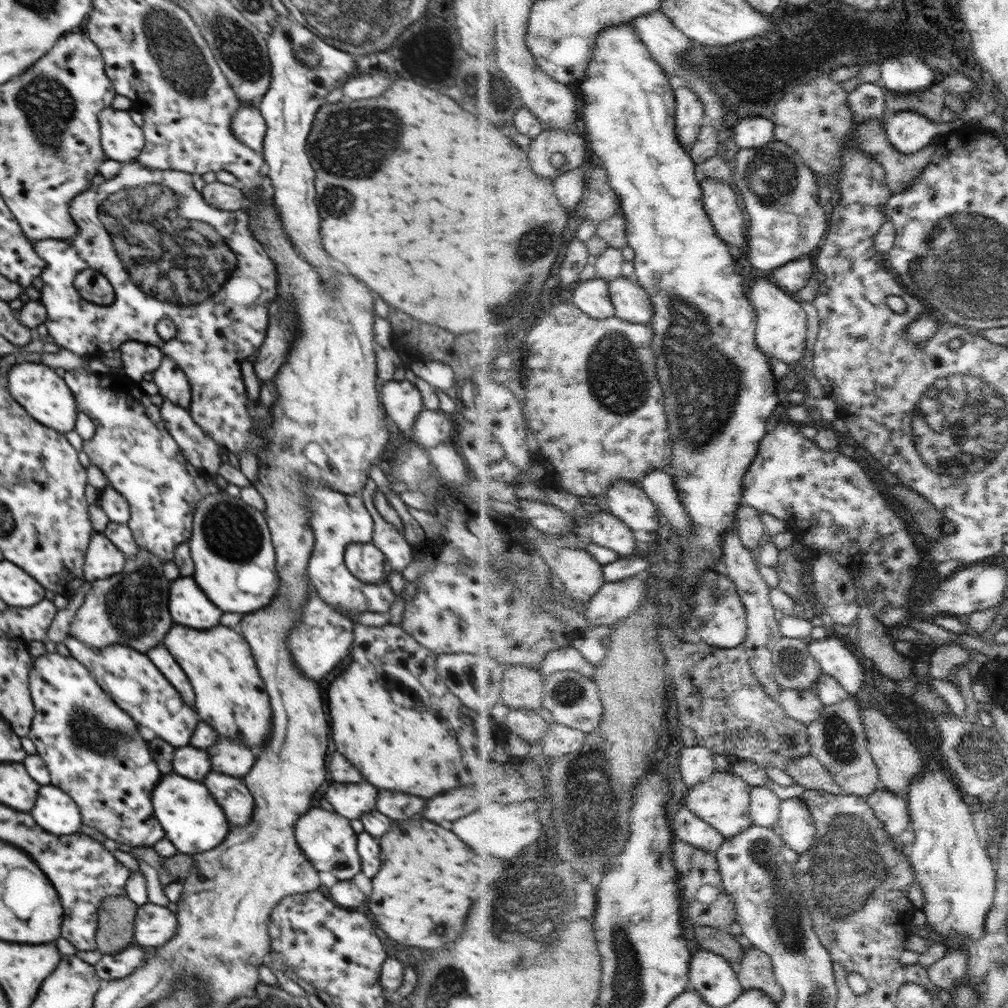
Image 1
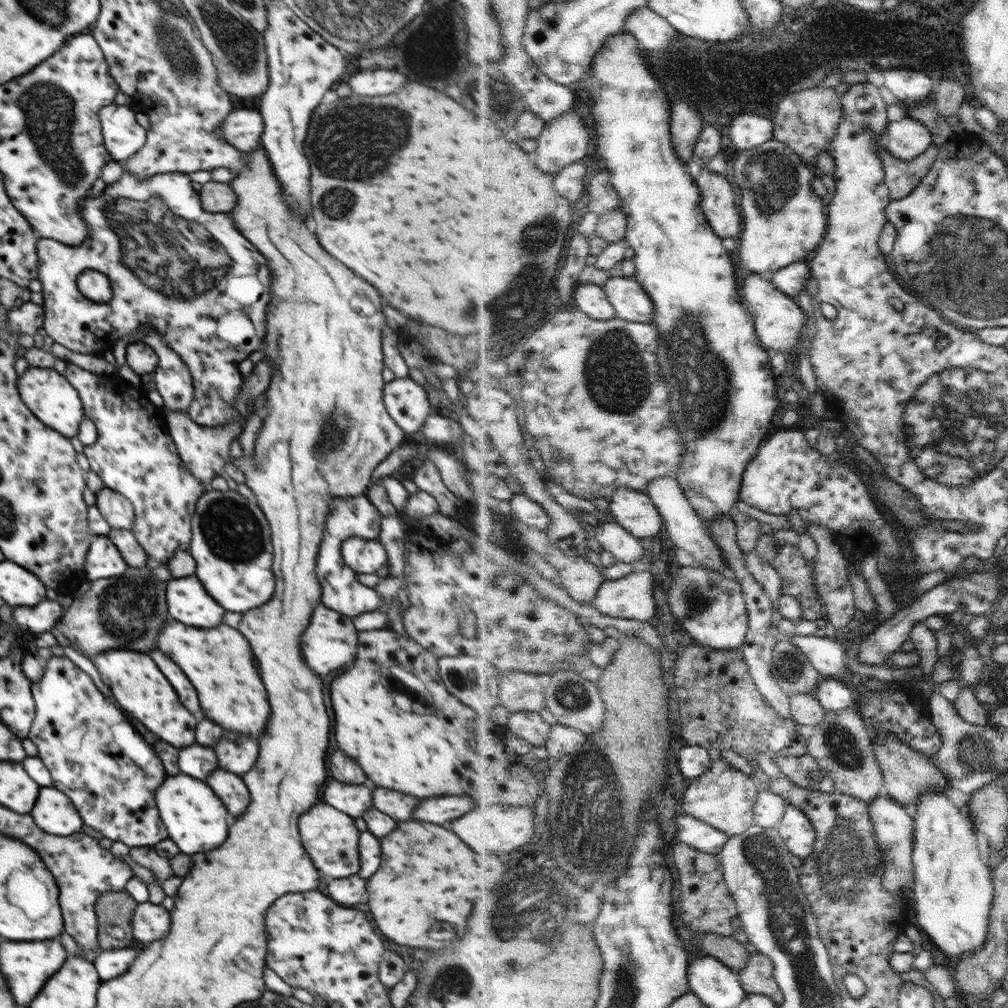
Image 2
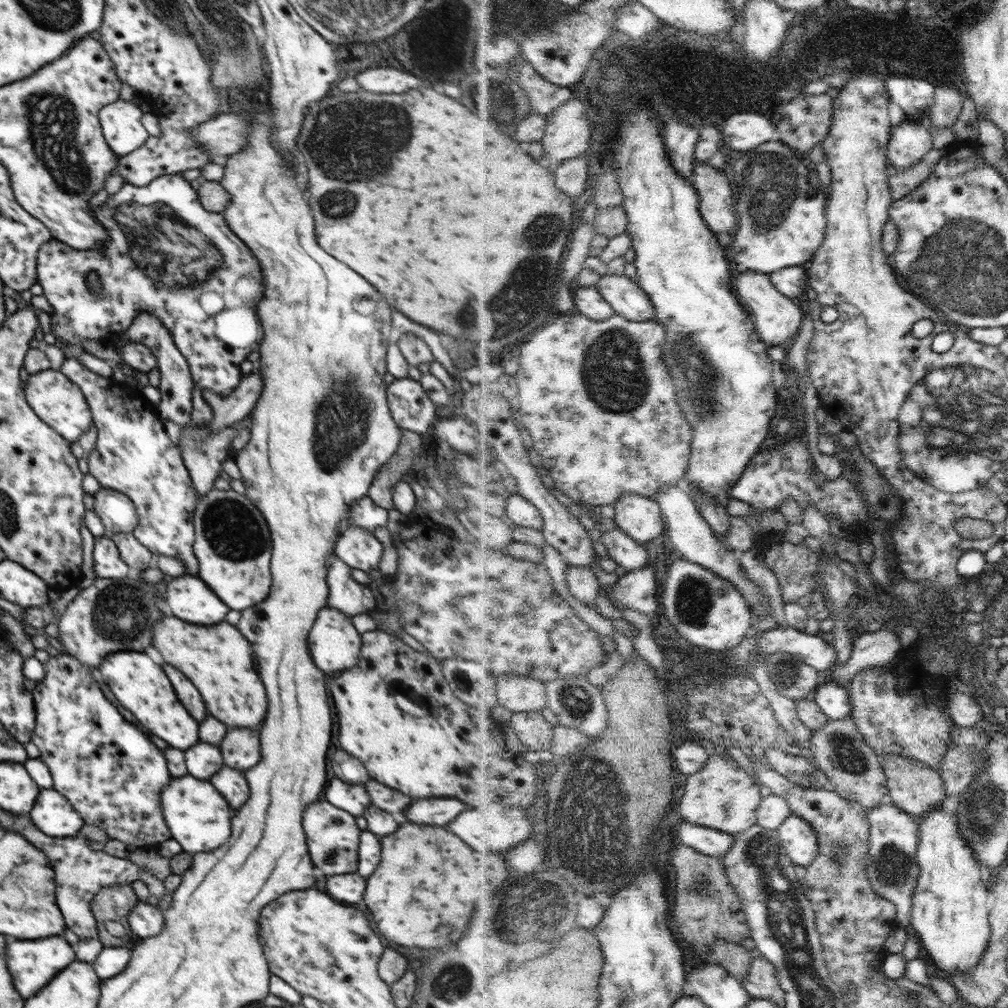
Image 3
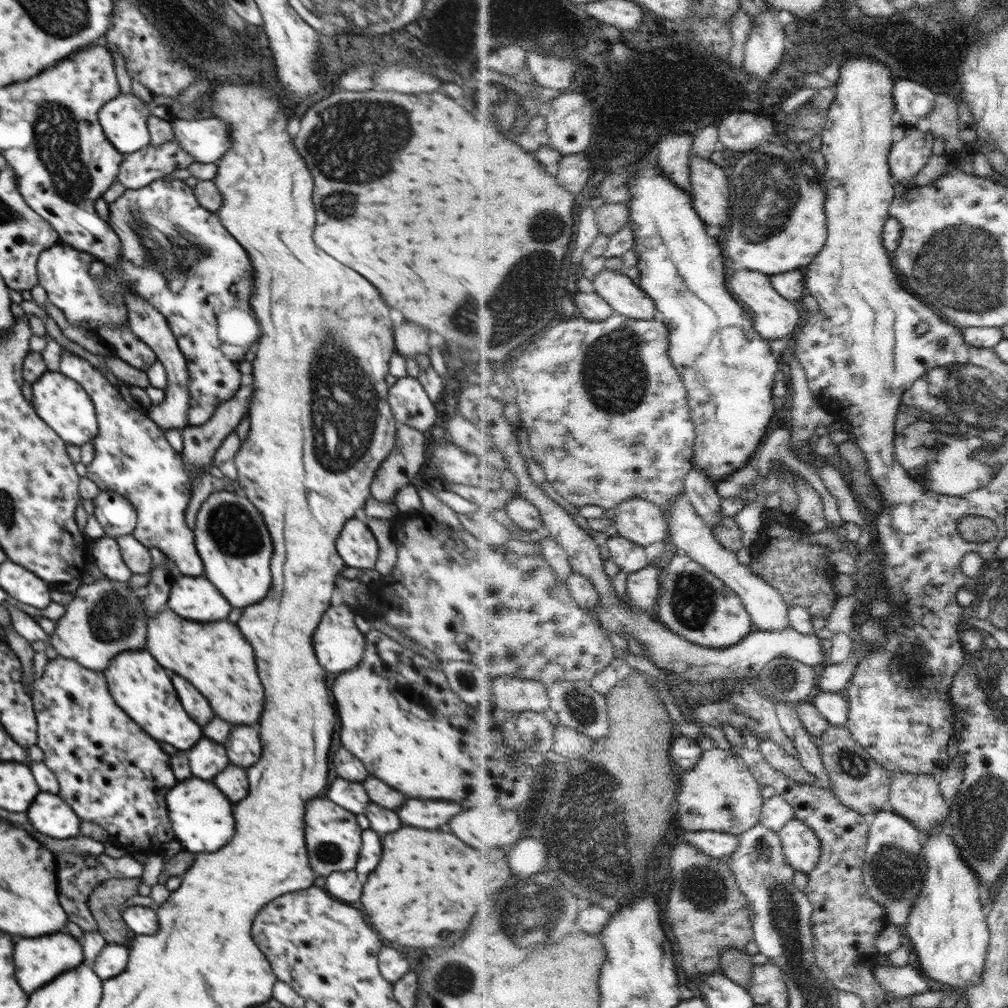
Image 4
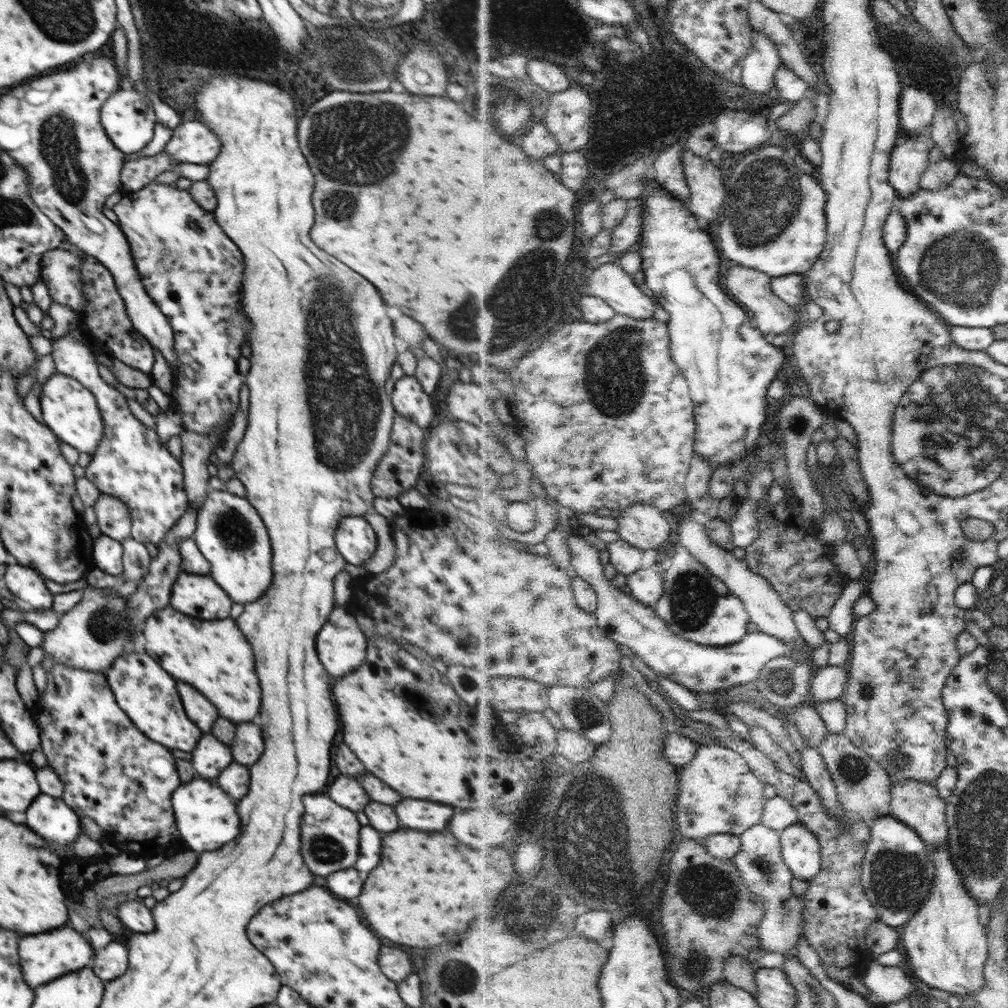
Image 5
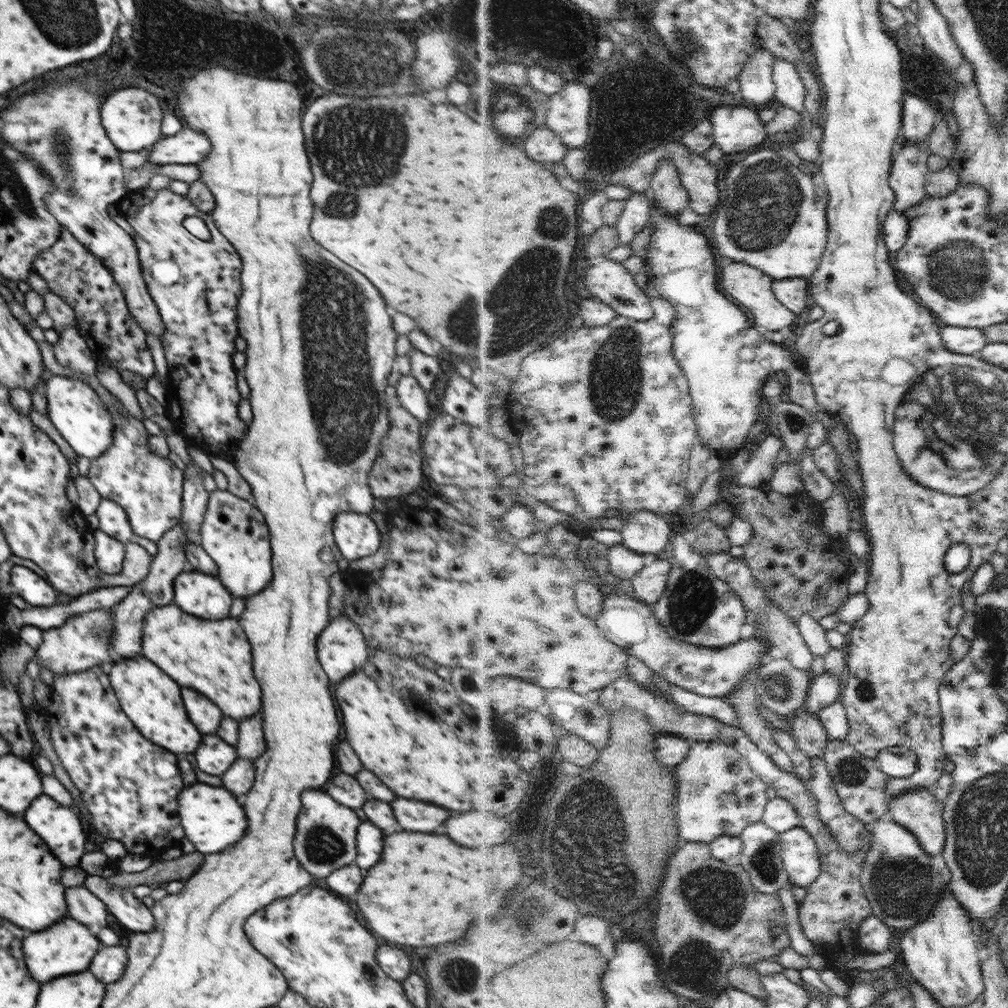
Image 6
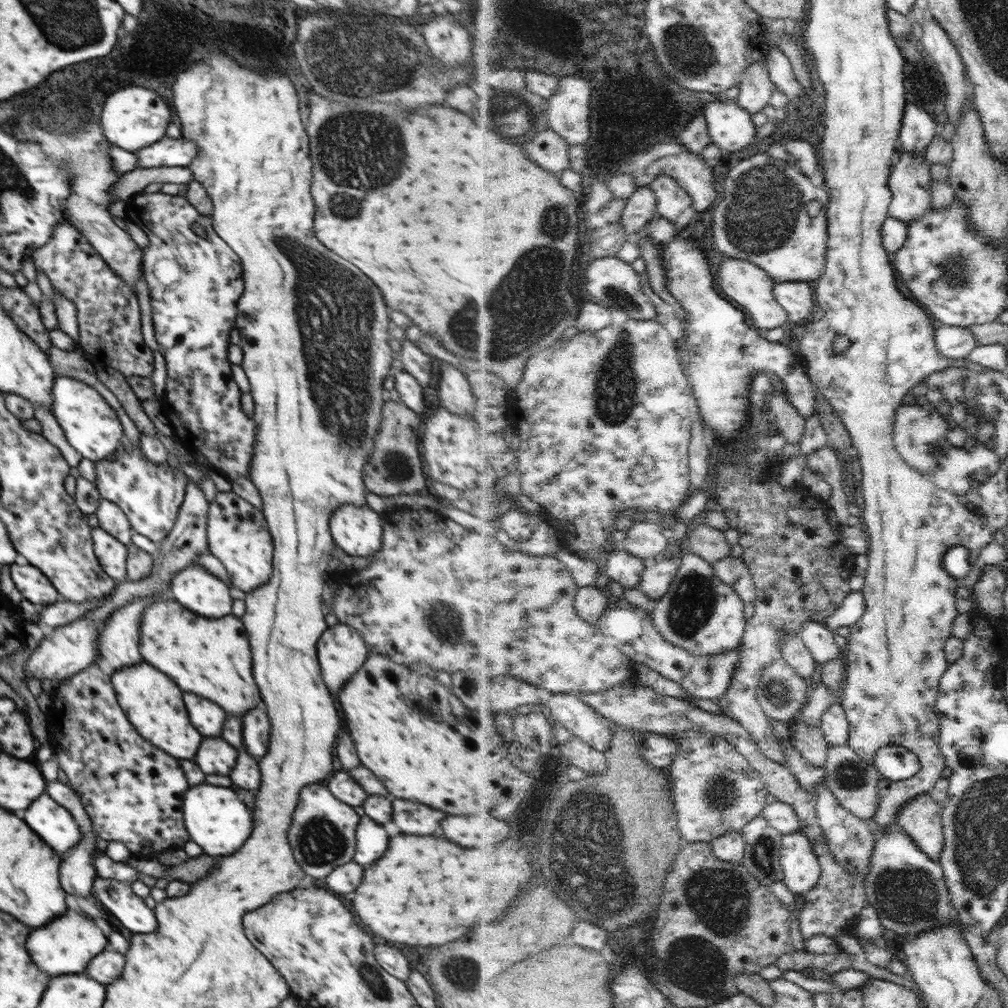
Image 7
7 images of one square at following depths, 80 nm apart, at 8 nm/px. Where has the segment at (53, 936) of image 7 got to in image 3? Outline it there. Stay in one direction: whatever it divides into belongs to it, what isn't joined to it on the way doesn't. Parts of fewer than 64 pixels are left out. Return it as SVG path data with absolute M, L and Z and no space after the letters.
M60 936L40 938L40 940L30 940L30 942L16 940L16 942L10 942L6 946L8 970L12 974L12 982L14 982L14 986L20 992L22 998L34 996L40 988L46 986L46 982L50 982L50 978L54 978L54 974L58 974L56 970L62 970L62 968L66 968L71 962L74 962L75 956L73 947Z

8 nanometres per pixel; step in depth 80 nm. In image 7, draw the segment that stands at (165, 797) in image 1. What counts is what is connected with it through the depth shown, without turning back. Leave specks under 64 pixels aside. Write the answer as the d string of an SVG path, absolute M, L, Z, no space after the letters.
M200 784L183 794L182 805L184 826L189 832L190 841L195 842L206 855L211 857L230 856L234 854L246 838L252 834L252 812L238 798L238 794L224 786Z

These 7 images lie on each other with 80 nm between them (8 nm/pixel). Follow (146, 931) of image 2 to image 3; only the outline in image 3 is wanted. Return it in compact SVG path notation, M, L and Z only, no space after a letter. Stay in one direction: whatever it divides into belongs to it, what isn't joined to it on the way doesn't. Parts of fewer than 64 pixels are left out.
M140 901L128 914L128 923L133 935L144 940L154 938L164 929L164 912L146 901Z

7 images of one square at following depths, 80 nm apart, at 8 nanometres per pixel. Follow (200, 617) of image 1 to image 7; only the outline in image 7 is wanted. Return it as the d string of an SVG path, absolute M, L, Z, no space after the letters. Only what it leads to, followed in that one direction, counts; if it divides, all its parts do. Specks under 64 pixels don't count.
M191 566L176 573L169 590L184 608L206 618L231 614L233 598L229 586L202 567Z

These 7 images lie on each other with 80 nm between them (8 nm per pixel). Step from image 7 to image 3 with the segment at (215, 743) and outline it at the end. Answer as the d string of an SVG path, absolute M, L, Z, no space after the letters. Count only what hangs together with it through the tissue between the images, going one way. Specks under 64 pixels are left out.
M198 742L196 746L186 750L186 766L188 766L190 776L208 780L212 774L216 774L224 766L224 760L216 746Z

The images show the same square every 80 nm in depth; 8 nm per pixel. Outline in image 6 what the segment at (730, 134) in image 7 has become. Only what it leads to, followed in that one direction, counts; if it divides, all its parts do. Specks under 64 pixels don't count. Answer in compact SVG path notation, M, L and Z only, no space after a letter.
M740 100L734 102L738 102L738 106L724 106L712 113L714 136L725 153L747 154L758 148L769 134L757 107Z

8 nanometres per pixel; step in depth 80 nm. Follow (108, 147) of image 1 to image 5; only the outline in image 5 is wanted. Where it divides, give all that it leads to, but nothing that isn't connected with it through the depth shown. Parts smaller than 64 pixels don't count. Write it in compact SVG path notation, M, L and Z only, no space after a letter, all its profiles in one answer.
M119 90L107 98L101 108L100 120L108 138L126 155L144 149L153 139L155 126L158 123L152 100L146 94L132 90Z

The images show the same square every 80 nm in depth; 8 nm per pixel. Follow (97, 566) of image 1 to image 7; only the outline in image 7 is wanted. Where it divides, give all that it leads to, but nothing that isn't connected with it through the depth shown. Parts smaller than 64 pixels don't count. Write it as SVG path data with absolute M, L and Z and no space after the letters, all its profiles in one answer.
M100 527L93 528L91 537L93 551L102 570L115 580L125 580L128 546Z

